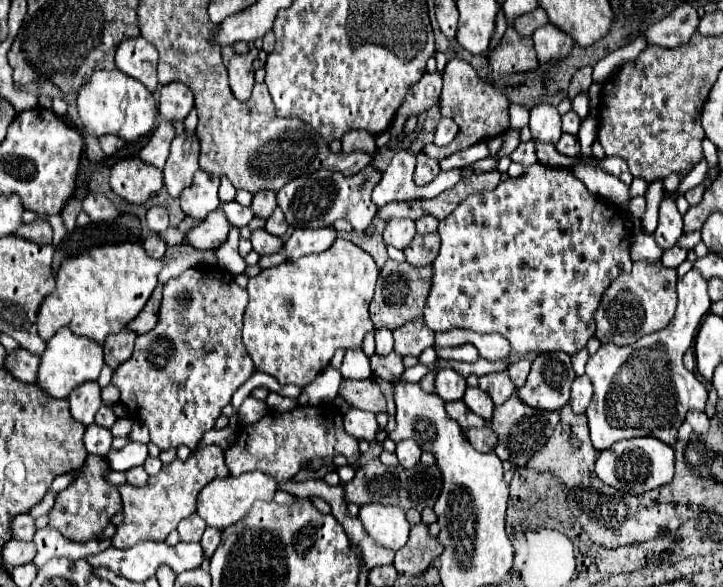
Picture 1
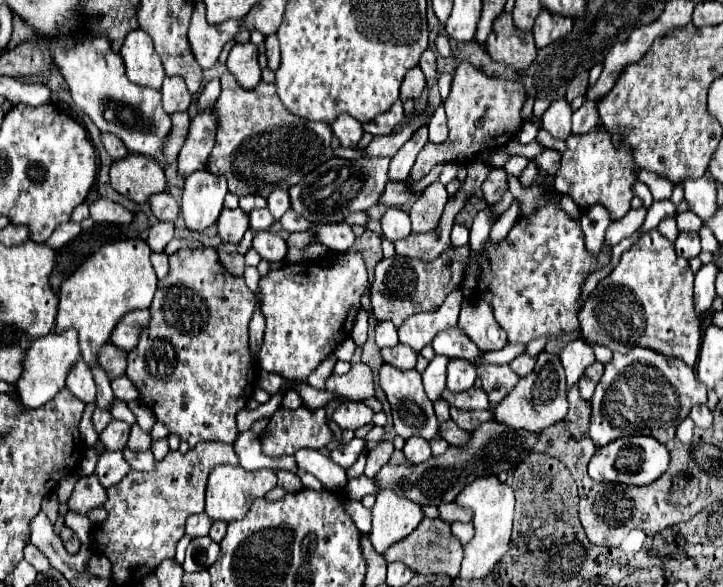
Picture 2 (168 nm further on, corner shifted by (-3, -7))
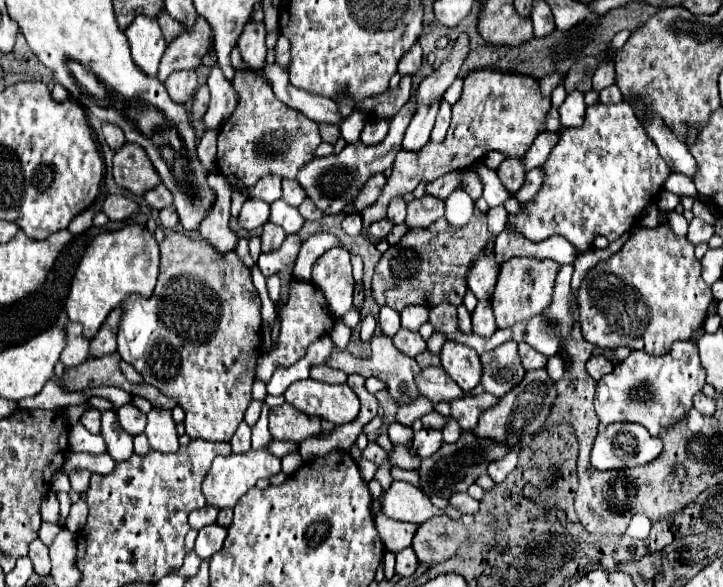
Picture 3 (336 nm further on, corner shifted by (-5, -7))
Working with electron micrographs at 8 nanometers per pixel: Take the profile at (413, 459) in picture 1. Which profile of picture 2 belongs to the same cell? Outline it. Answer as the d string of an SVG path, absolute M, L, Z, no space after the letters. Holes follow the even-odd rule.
M412 436L412 438L406 440L404 454L406 454L406 458L412 460L414 464L424 462L424 460L430 456L430 442L428 442L428 440L422 440L422 438L418 438L418 436Z

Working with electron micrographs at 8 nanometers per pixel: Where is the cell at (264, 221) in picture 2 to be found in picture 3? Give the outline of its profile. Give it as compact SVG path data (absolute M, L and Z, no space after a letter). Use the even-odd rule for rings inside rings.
M276 200L270 204L268 222L282 226L286 230L286 234L296 234L300 230L300 226L304 224L304 218L300 216L298 208L292 208L292 206L284 204L282 200Z

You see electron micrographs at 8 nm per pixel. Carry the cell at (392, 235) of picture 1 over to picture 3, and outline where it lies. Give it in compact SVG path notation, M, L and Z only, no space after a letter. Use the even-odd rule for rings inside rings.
M402 198L392 200L392 204L388 206L388 220L392 224L404 224L404 220L406 220L406 202Z

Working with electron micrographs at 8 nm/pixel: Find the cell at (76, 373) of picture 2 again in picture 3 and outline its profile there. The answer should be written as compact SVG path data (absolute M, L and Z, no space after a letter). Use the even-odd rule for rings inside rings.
M66 322L66 332L68 332L68 348L64 348L60 360L66 368L76 368L80 366L84 360L88 360L90 356L90 344L88 340L84 340L80 328L76 328L76 324L68 324Z

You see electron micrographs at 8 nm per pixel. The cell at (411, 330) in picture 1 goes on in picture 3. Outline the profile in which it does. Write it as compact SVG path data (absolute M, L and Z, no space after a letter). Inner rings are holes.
M418 304L412 308L404 308L404 312L400 312L400 318L402 318L402 328L410 332L418 332L420 326L428 322L428 308Z

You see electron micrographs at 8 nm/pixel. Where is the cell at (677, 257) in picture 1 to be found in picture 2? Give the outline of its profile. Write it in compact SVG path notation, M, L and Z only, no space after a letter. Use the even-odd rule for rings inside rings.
M680 232L676 242L674 242L674 246L676 246L676 252L680 256L690 260L690 258L698 256L700 250L702 250L700 248L700 234L698 232Z

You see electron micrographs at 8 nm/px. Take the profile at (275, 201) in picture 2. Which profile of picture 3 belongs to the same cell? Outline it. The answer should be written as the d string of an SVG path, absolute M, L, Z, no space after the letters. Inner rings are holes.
M282 180L282 200L290 206L300 206L304 200L304 190L300 188L298 180Z

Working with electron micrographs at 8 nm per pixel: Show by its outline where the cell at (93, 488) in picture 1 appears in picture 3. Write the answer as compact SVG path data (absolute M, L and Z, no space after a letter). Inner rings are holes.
M80 470L80 472L74 472L72 476L70 476L70 484L72 484L72 490L74 492L78 492L78 494L86 494L86 490L88 490L88 486L90 486L90 472L84 472L84 470Z

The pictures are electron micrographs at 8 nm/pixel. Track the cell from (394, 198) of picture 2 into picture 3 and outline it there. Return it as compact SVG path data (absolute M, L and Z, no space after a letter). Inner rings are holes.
M384 174L372 176L372 180L368 180L368 184L364 186L364 192L360 192L360 196L356 198L356 204L354 204L356 210L362 212L364 208L372 206L372 204L378 200L378 196L380 196L384 184L386 184L386 176L384 176Z

